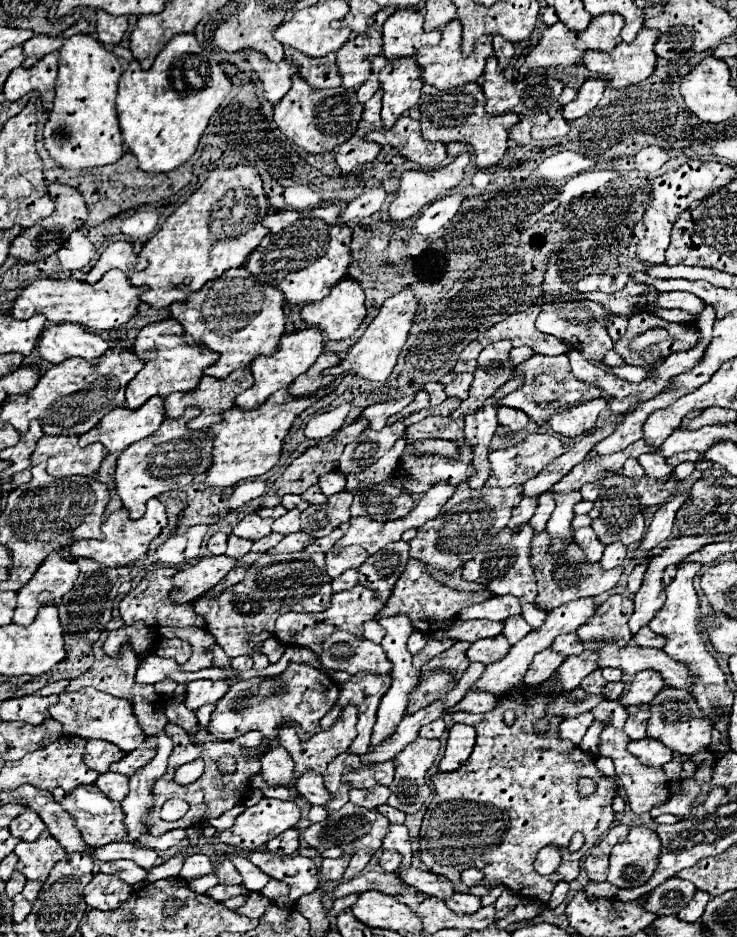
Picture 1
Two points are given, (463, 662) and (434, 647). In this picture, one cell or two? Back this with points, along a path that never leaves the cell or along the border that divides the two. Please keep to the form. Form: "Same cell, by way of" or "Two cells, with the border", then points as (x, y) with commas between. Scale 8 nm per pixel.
Two cells, with the border (421, 671), (422, 666), (425, 666), (430, 660), (432, 660), (432, 658), (439, 656), (442, 652), (448, 650), (448, 648), (451, 648), (457, 641)

